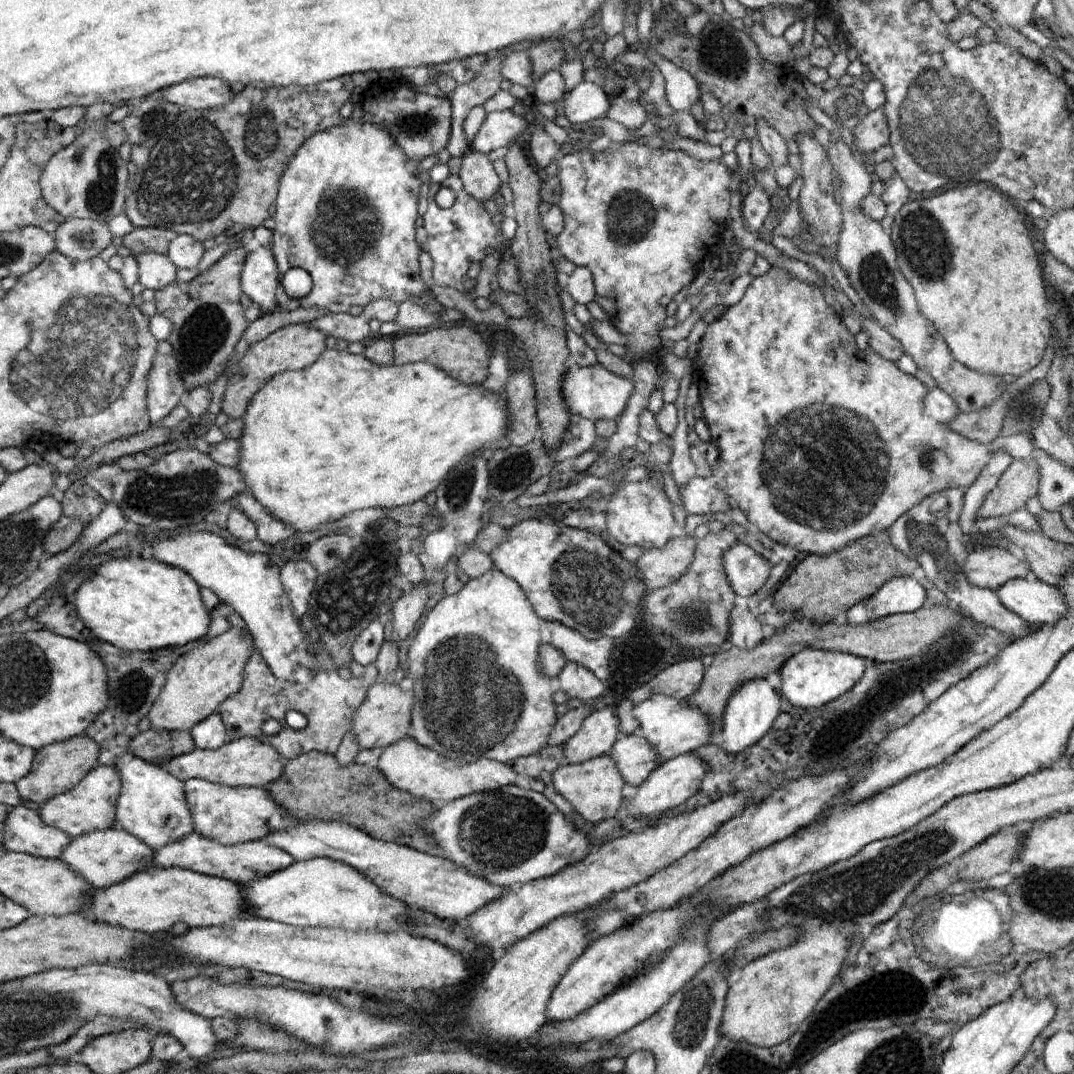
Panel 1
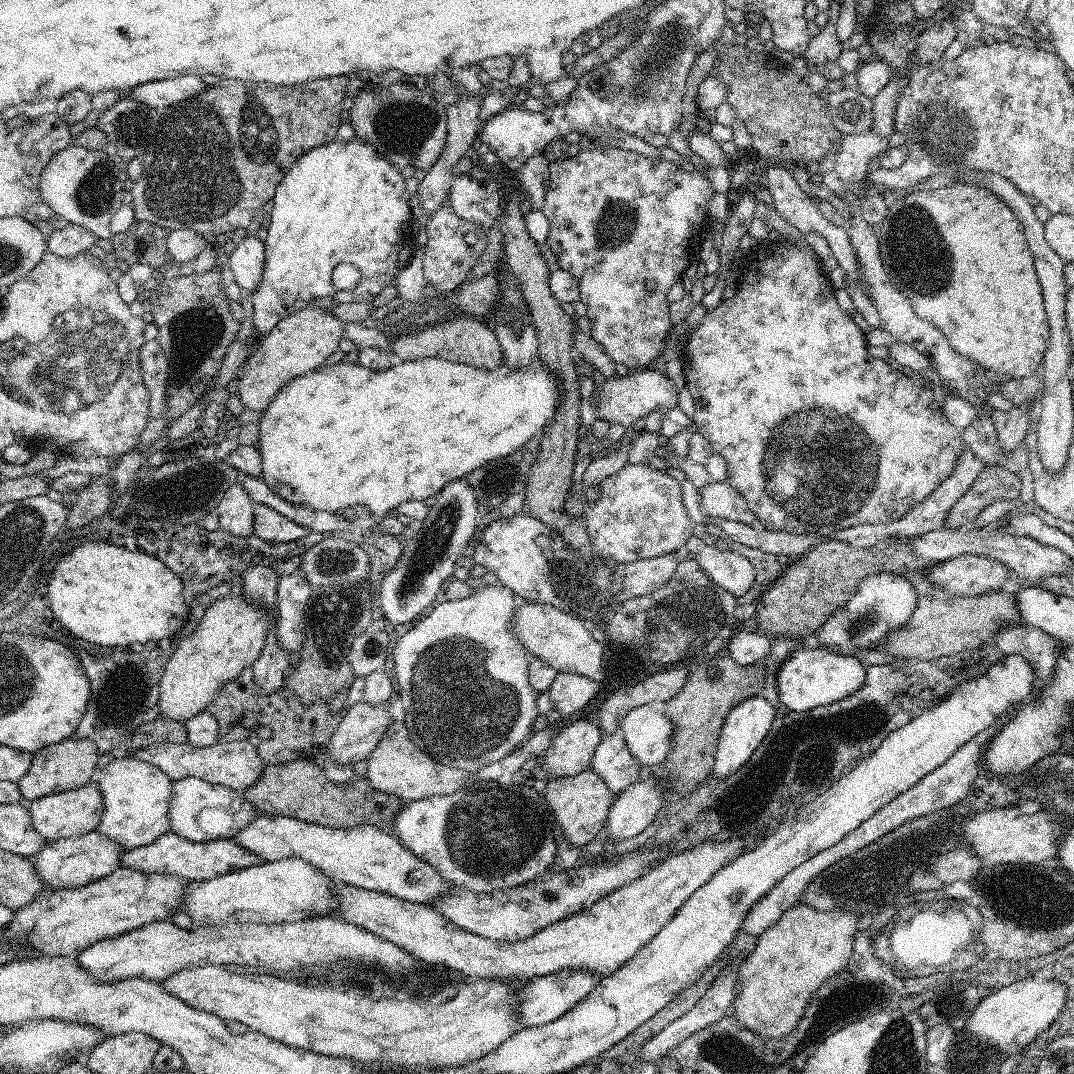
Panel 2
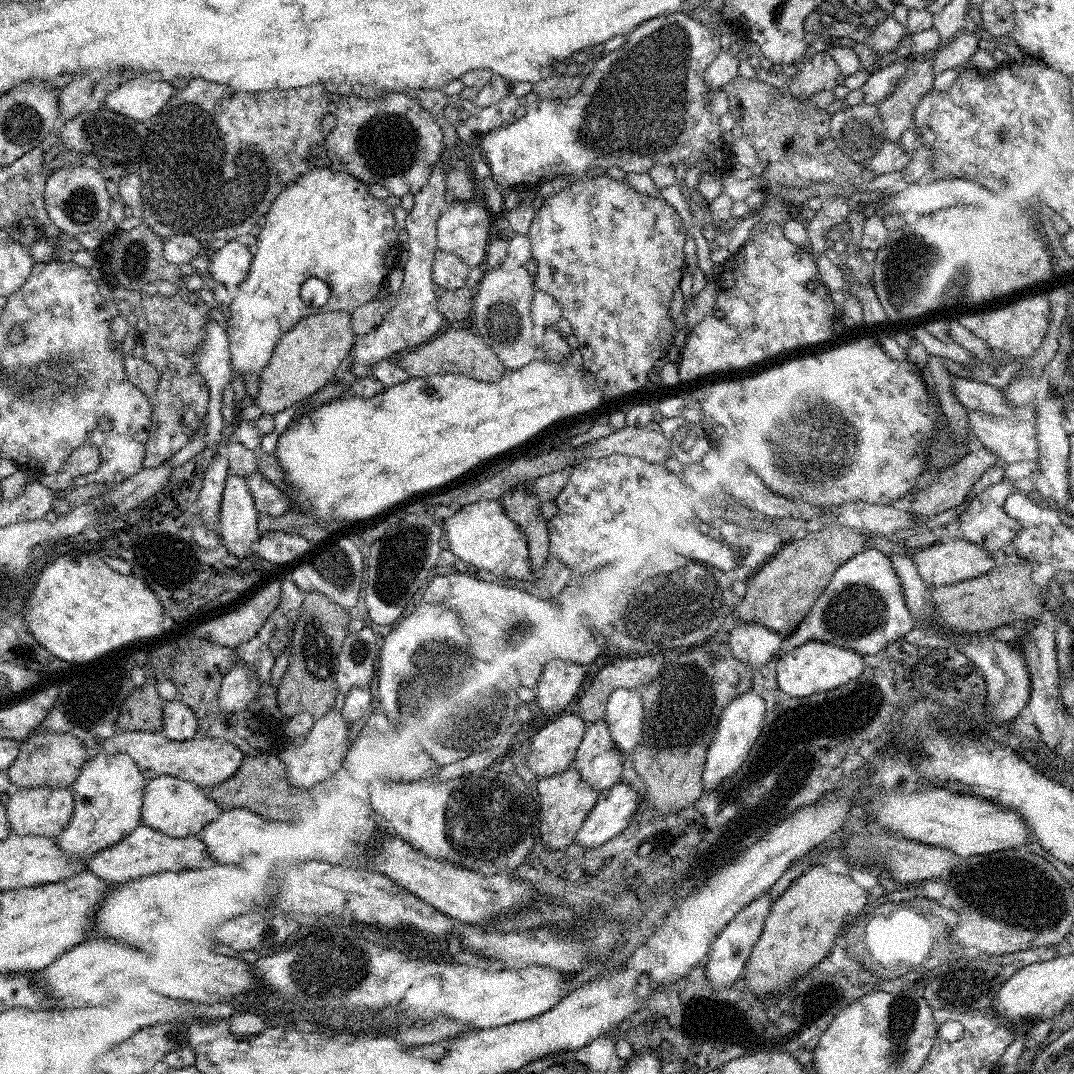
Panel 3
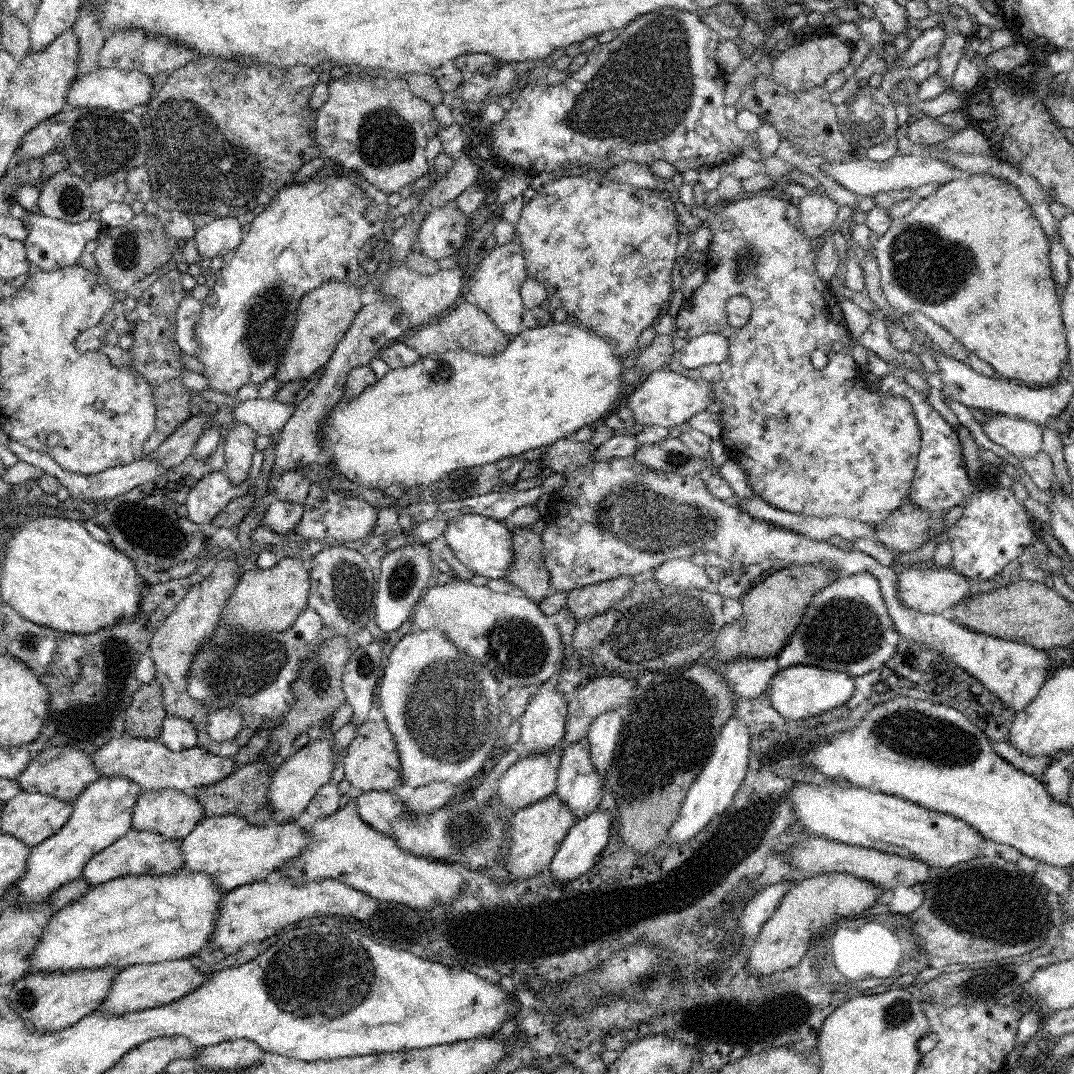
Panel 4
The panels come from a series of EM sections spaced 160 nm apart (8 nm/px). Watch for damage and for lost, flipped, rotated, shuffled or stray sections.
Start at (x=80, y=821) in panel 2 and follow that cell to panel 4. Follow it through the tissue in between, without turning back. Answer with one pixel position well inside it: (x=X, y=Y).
(x=32, y=817)

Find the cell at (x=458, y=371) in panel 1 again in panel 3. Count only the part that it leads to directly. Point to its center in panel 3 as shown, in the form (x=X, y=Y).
(x=461, y=352)

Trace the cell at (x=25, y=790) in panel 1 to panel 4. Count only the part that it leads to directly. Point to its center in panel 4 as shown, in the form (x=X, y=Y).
(x=64, y=773)

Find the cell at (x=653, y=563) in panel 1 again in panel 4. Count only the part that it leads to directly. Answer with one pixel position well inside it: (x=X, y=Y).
(x=584, y=603)

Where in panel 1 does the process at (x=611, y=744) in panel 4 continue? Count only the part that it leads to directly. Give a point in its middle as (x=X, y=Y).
(x=674, y=728)

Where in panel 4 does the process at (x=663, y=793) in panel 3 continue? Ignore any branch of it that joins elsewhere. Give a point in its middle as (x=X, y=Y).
(x=670, y=730)

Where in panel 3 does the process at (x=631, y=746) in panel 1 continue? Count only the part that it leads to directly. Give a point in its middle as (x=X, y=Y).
(x=599, y=760)

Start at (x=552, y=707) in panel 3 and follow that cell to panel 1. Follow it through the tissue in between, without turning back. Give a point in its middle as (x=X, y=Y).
(x=579, y=682)

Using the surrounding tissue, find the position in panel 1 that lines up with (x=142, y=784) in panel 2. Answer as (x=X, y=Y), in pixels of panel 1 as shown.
(x=142, y=784)

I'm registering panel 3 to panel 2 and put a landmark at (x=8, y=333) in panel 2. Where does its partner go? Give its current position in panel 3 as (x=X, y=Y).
(x=5, y=346)

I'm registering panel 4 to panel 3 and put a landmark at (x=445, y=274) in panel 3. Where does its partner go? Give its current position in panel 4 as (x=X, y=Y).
(x=446, y=256)

